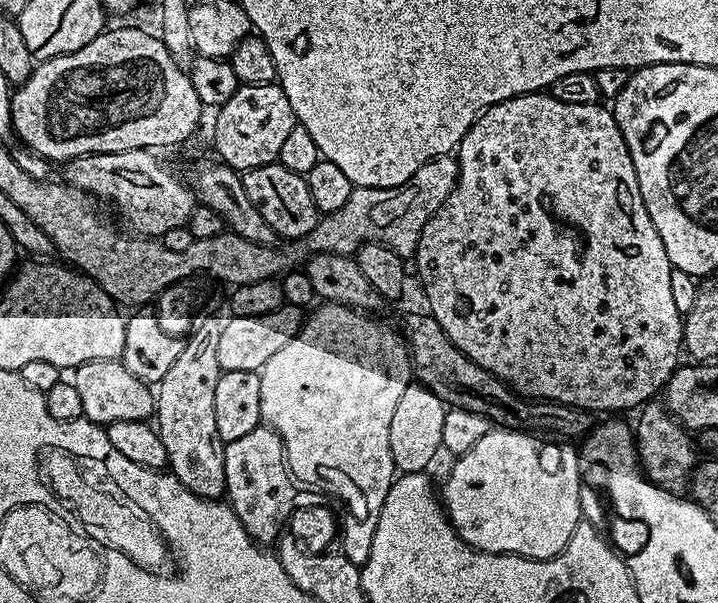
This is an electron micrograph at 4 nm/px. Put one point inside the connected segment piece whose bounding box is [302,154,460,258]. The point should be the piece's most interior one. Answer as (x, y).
(395, 217)

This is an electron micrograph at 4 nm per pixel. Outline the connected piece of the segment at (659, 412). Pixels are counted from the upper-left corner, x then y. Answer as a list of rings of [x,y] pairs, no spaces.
[[[649,402],[639,409],[640,421],[635,421],[636,454],[638,463],[650,482],[667,492],[683,493],[688,478],[698,463],[696,448],[687,431],[668,415],[663,403]]]

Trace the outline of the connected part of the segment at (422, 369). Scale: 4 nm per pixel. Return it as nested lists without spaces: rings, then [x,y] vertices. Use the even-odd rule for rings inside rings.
[[[431,314],[412,316],[402,327],[402,335],[408,346],[408,355],[412,357],[412,370],[415,379],[428,387],[448,408],[470,410],[474,414],[482,414],[493,425],[502,428],[531,429],[532,420],[537,420],[548,432],[557,432],[557,437],[583,438],[594,427],[593,413],[584,408],[575,408],[569,404],[553,404],[551,402],[533,402],[525,398],[494,374],[482,370],[438,326]]]

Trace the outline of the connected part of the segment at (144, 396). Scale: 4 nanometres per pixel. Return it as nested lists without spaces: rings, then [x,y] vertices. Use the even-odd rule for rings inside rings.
[[[123,359],[79,364],[71,373],[70,379],[82,398],[85,420],[107,426],[116,422],[147,421],[153,415],[156,406],[153,389],[132,374],[124,365]]]

